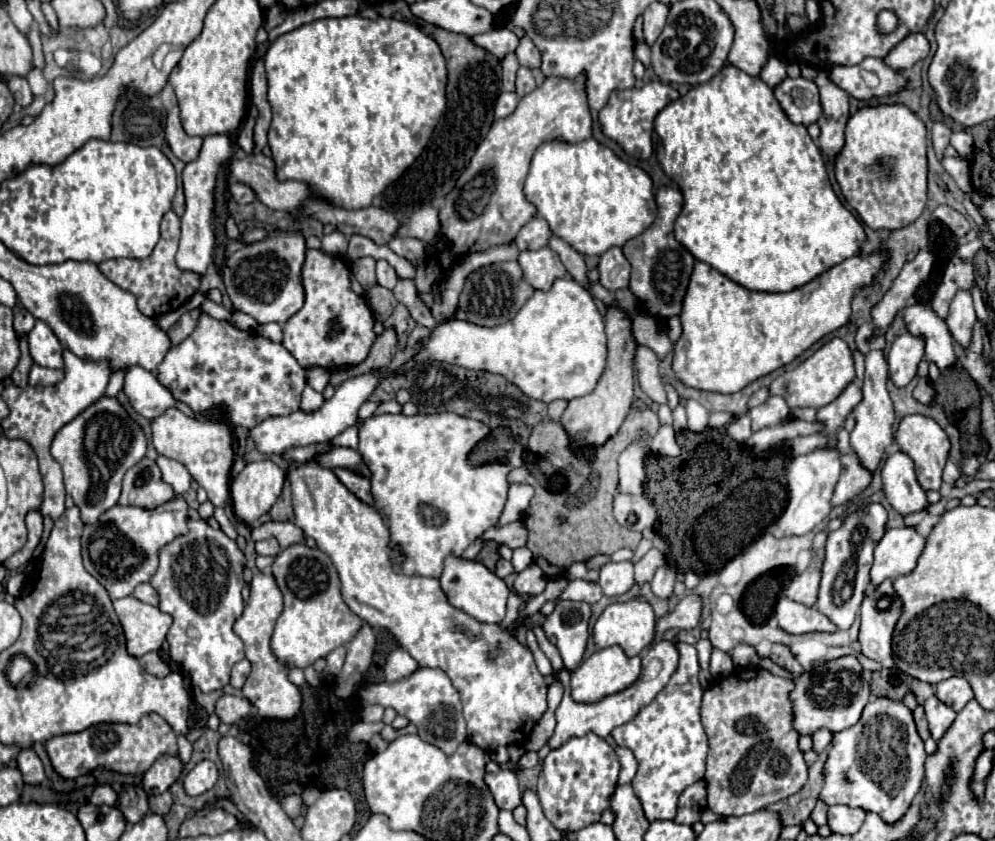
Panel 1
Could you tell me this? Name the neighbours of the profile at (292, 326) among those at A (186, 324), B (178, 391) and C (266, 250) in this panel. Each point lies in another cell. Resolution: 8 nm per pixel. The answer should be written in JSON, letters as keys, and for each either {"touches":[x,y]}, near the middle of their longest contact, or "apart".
{"A":"apart","B":{"touches":[293,356]},"C":{"touches":[302,288]}}

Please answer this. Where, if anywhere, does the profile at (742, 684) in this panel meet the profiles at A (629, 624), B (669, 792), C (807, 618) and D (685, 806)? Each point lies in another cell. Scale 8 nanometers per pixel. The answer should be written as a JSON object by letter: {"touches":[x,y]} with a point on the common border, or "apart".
{"A":"apart","B":{"touches":[705,733]},"C":"apart","D":{"touches":[706,793]}}

